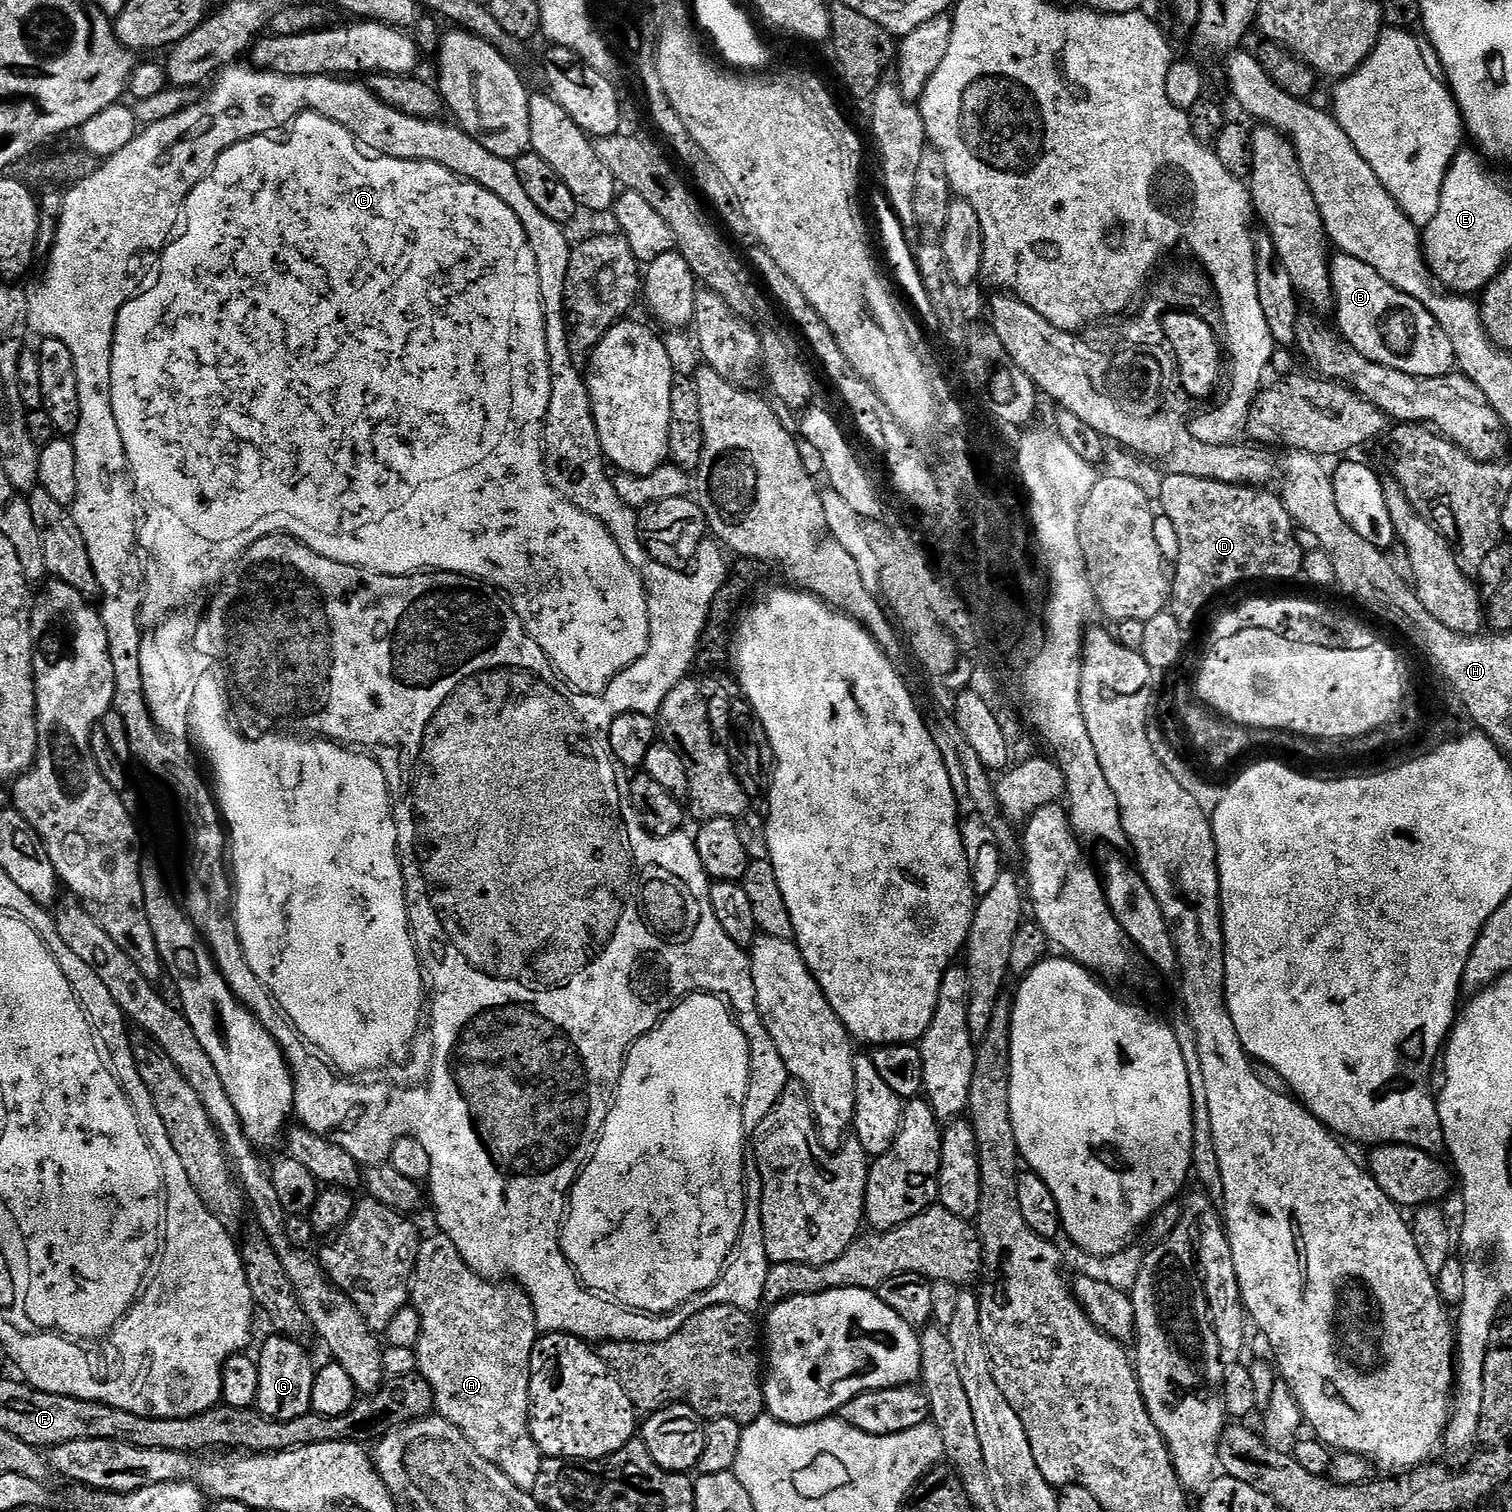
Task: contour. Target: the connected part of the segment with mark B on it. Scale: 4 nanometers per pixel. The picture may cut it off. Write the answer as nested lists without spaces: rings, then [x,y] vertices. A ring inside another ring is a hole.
[[[1343,254],[1331,257],[1328,277],[1332,283],[1334,317],[1340,325],[1338,331],[1351,344],[1352,349],[1370,362],[1386,366],[1390,370],[1402,370],[1402,374],[1417,376],[1418,379],[1434,379],[1445,376],[1456,368],[1454,346],[1446,338],[1446,330],[1438,326],[1434,314],[1414,298],[1402,294],[1390,282],[1386,282],[1366,262]],[[1394,318],[1406,320],[1408,344],[1404,350],[1394,350],[1386,340],[1386,326]]]

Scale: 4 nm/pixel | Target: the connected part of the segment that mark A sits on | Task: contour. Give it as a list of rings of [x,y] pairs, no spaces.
[[[442,1234],[435,1235],[425,1235],[420,1241],[416,1269],[412,1275],[412,1286],[410,1289],[411,1307],[416,1308],[422,1318],[422,1334],[418,1338],[414,1349],[419,1375],[430,1386],[430,1390],[436,1399],[435,1411],[442,1419],[454,1426],[458,1426],[458,1430],[470,1442],[470,1446],[474,1446],[474,1450],[478,1450],[478,1454],[482,1454],[482,1458],[486,1458],[486,1462],[492,1462],[500,1467],[502,1474],[506,1474],[506,1478],[510,1478],[510,1482],[514,1482],[519,1488],[525,1490],[535,1489],[542,1453],[530,1434],[528,1395],[530,1394],[530,1378],[532,1377],[530,1374],[532,1351],[538,1339],[538,1313],[534,1310],[528,1295],[519,1286],[512,1282],[489,1282],[483,1280],[478,1273],[470,1270],[470,1266],[462,1258],[462,1254],[458,1254],[458,1246],[454,1246],[454,1242],[450,1242],[450,1238],[446,1238]]]

